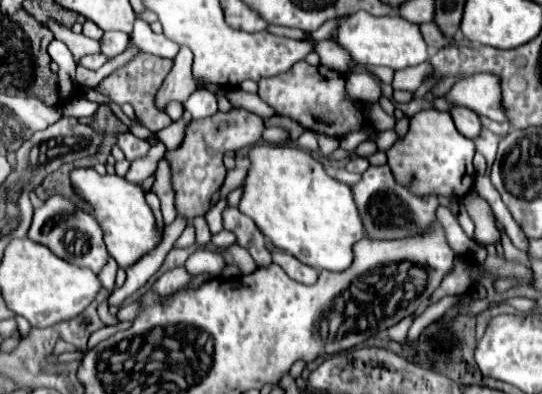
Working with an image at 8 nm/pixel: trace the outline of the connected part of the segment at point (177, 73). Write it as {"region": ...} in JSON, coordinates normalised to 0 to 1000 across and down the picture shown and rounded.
{"region":[[[332,119],[328,140],[321,145],[321,165],[317,180],[310,185],[310,195],[303,201],[299,221],[288,236],[288,266],[295,277],[303,277],[303,266],[310,256],[332,256],[339,261],[351,236],[358,236],[358,206],[354,206],[354,129],[347,119]]]}

